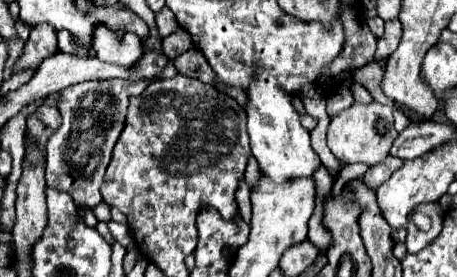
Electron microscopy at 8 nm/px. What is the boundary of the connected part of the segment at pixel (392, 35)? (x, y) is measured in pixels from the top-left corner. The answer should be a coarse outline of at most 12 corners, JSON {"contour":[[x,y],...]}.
{"contour":[[386,21],[374,61],[386,61],[398,47],[402,25]]}

